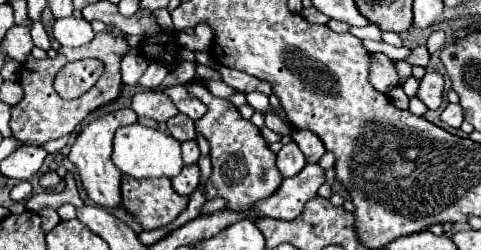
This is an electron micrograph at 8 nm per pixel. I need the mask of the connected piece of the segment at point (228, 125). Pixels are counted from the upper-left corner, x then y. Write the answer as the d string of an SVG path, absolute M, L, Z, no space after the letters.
M194 79L184 83L186 91L198 97L206 107L206 115L196 121L196 133L210 143L210 159L212 159L212 177L206 183L206 197L224 197L228 199L228 209L244 211L254 205L254 201L268 197L278 189L282 177L276 169L276 155L270 151L266 141L260 135L260 129L244 119L240 111L224 99L218 99L210 93L204 81Z

